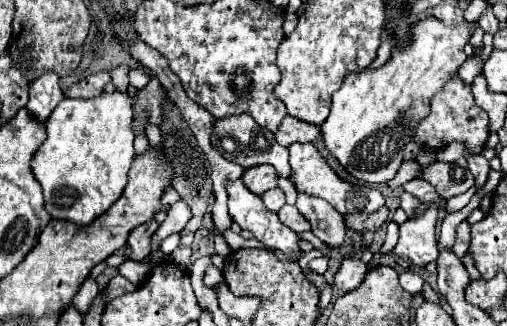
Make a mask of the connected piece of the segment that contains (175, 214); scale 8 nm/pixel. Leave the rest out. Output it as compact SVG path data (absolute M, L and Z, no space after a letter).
M182 200L176 202L176 204L172 204L172 208L170 208L168 214L166 214L166 220L164 220L164 222L160 224L160 228L152 234L152 252L156 252L156 250L160 248L158 244L160 244L166 236L180 232L190 218L192 218L192 212L190 212L190 208L188 208Z

